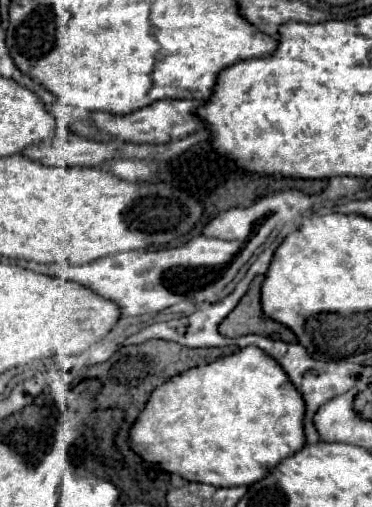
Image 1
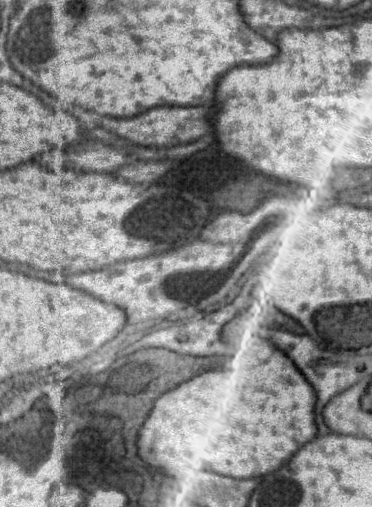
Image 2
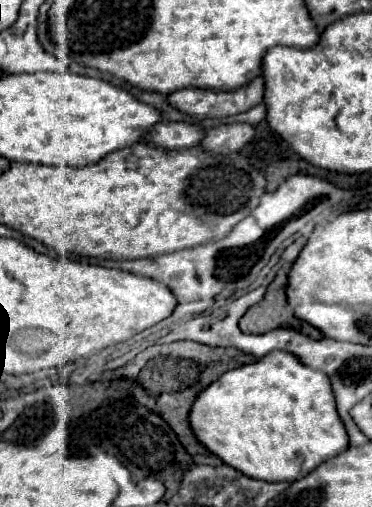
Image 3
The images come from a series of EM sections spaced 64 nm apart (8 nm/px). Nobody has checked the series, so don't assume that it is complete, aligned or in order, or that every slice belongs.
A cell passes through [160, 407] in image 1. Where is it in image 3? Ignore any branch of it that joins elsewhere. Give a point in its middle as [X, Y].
[275, 420]

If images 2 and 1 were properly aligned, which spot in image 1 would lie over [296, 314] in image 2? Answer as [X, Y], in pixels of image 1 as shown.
[292, 321]

